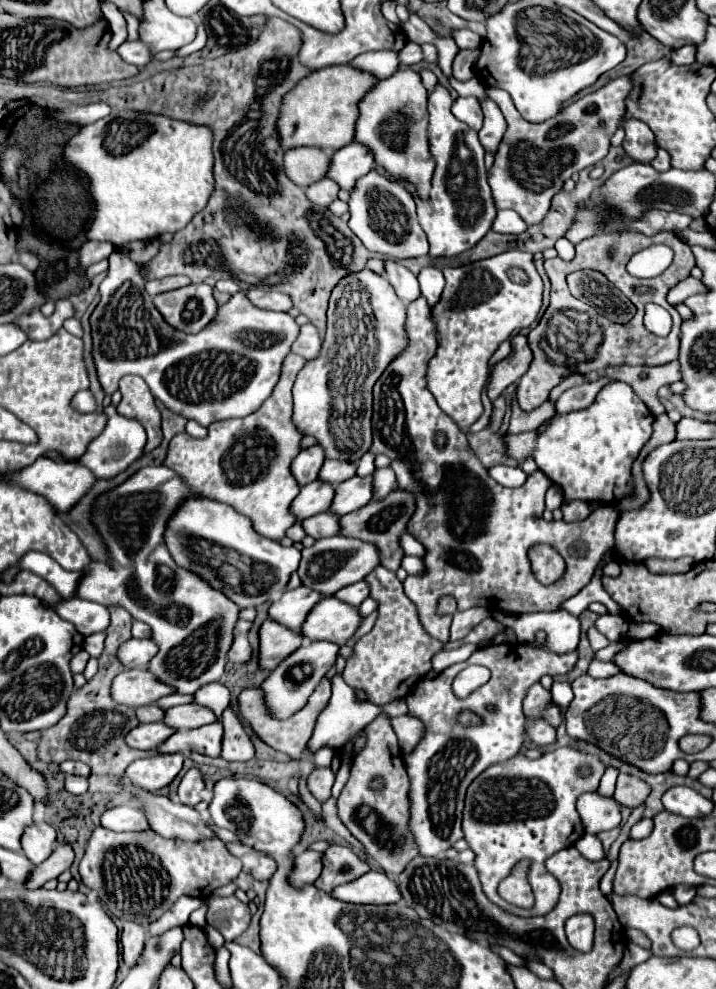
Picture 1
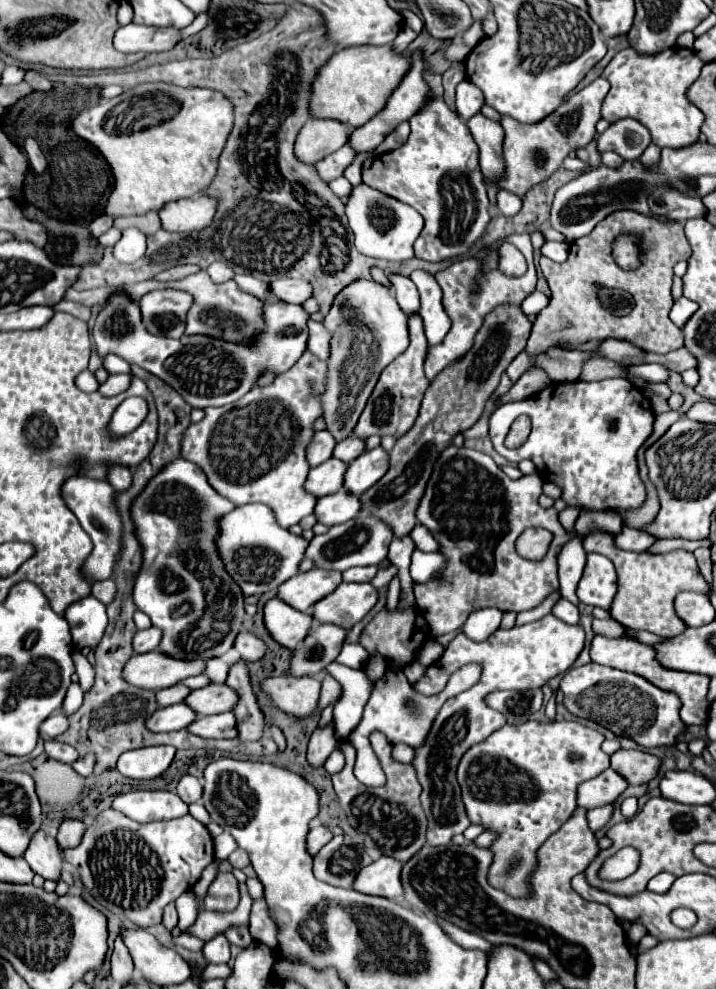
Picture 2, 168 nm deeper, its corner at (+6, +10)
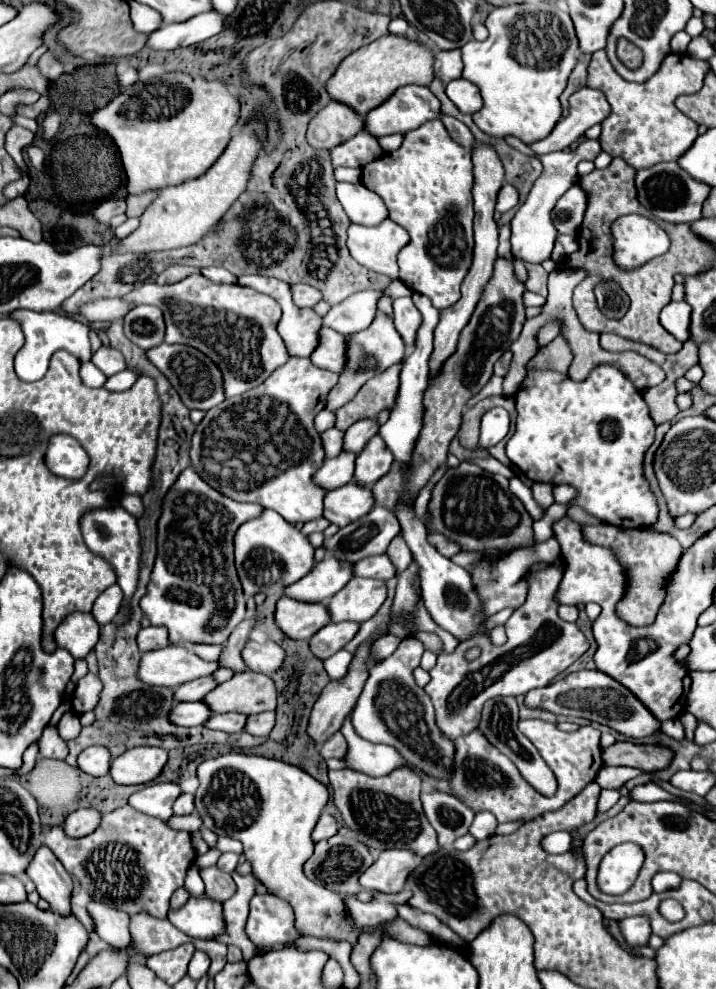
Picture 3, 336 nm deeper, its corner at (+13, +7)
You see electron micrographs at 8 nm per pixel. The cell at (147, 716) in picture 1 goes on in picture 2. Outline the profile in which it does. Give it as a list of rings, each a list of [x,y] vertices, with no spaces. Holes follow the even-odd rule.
[[[177,684],[177,686],[171,686],[171,688],[165,688],[165,690],[155,692],[155,700],[159,700],[159,706],[171,706],[171,704],[183,702],[183,698],[185,698],[189,692],[191,692],[189,688]]]

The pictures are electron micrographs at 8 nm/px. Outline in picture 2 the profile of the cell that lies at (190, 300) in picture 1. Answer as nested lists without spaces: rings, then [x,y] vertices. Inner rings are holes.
[[[173,288],[147,292],[141,300],[143,324],[149,332],[169,338],[179,338],[187,326],[187,312],[191,310],[191,294]]]

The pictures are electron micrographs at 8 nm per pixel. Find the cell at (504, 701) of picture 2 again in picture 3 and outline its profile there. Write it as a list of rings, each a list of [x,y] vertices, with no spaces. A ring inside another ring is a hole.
[[[496,697],[496,699],[490,699],[488,703],[484,703],[478,731],[482,731],[482,735],[496,749],[500,749],[510,761],[516,763],[516,767],[520,769],[522,777],[532,787],[536,787],[536,791],[540,791],[542,795],[552,795],[552,791],[556,791],[556,777],[554,777],[554,773],[546,767],[544,759],[536,751],[536,747],[518,731],[518,703],[516,703],[514,697]]]

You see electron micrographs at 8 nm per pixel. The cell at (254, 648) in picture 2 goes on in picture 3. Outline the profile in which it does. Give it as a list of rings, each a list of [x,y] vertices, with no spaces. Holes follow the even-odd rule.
[[[248,641],[242,651],[242,659],[252,671],[272,675],[284,663],[284,649],[274,641],[268,641],[268,643]]]

